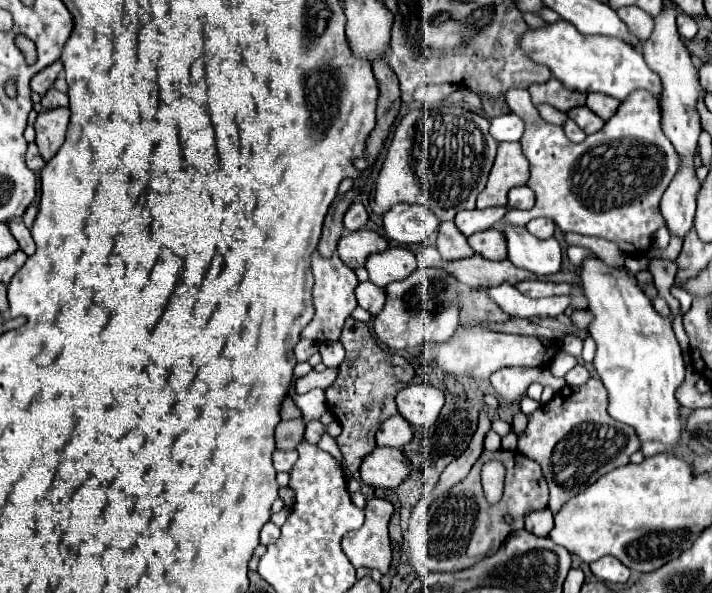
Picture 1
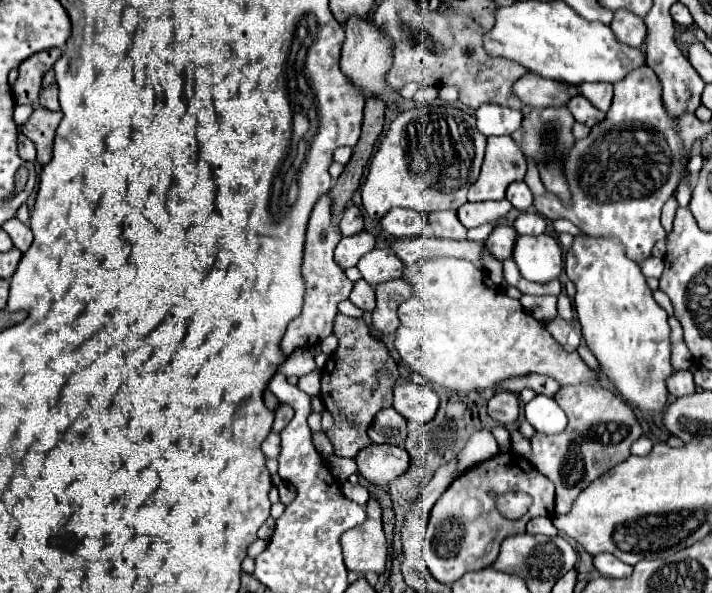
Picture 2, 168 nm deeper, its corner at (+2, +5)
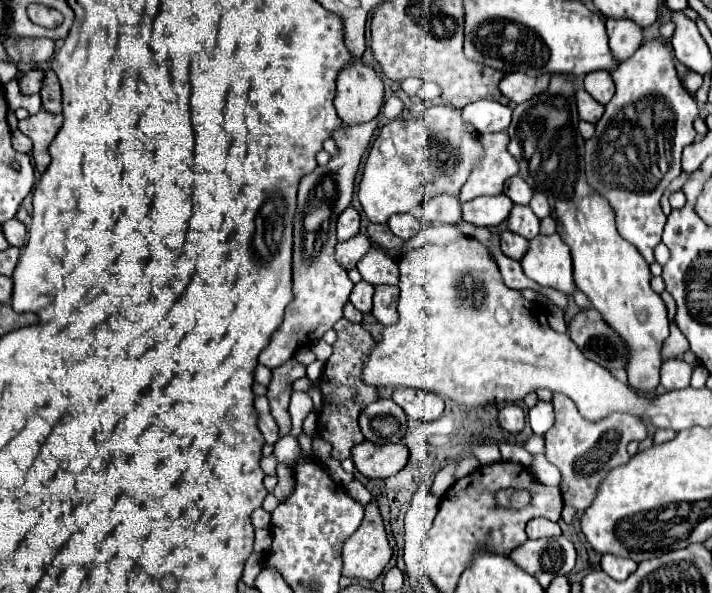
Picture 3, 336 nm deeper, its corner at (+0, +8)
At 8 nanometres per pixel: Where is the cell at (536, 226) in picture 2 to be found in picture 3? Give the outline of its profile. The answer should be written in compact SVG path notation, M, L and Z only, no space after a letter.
M513 206L507 218L507 230L531 240L539 234L539 218L529 206Z

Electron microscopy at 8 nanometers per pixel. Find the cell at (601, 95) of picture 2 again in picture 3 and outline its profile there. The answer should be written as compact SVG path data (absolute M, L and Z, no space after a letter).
M589 72L589 76L585 76L585 90L599 104L607 104L615 94L615 84L609 72Z

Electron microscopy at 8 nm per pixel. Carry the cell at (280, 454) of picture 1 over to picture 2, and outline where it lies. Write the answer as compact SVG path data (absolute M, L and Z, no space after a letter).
M269 433L267 435L267 439L263 441L263 447L261 447L267 459L277 459L277 455L279 455L279 443L281 443L281 439L279 439L277 433Z

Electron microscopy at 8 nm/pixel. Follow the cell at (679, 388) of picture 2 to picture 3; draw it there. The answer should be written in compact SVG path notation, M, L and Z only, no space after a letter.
M679 358L665 360L661 366L661 384L665 386L665 390L687 388L691 374L693 374L693 368L687 362L683 362Z

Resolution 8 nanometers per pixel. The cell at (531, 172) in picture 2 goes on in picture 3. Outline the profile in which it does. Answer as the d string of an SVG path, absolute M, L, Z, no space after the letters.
M535 194L533 200L529 202L531 210L539 216L539 218L545 218L549 216L549 202L547 202L547 196L545 194Z

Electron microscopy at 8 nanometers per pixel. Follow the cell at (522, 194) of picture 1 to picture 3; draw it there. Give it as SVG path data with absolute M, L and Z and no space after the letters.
M511 176L505 182L505 190L503 190L515 204L529 204L533 198L533 190L529 188L529 184L521 178L521 176Z

